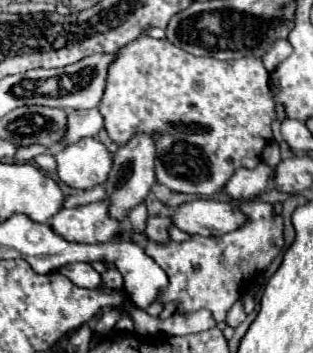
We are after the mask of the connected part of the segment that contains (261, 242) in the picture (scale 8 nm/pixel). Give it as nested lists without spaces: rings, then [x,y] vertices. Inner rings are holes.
[[[249,201],[237,205],[247,215],[247,225],[223,237],[199,237],[193,235],[191,241],[167,245],[147,243],[145,253],[153,257],[157,265],[161,265],[169,275],[169,287],[159,295],[159,303],[169,303],[173,299],[179,301],[177,311],[197,311],[209,309],[215,321],[225,321],[231,305],[241,297],[241,289],[247,281],[255,279],[281,251],[283,247],[283,221],[279,215],[273,215],[273,207],[269,203]],[[231,287],[237,291],[231,293]],[[229,289],[229,293],[225,293]]]

